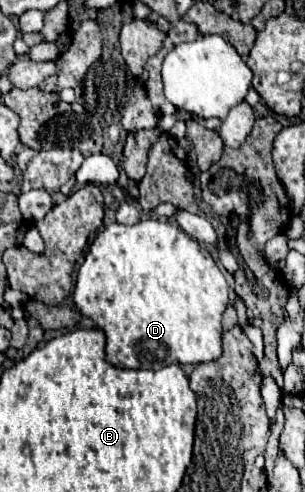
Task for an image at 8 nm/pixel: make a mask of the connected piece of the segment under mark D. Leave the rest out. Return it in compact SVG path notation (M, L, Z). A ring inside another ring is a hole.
M149 218L149 220L141 220L141 222L133 224L133 226L125 226L125 224L117 224L117 222L105 226L97 234L97 238L93 240L93 244L89 246L85 262L81 264L81 268L78 270L73 300L75 300L75 306L79 308L79 312L83 316L91 318L95 322L95 326L105 332L105 336L107 336L107 362L113 364L115 368L159 370L159 368L169 366L169 364L203 364L203 362L217 360L221 356L221 352L223 352L223 348L221 348L221 334L223 334L223 330L221 330L221 316L223 316L223 312L225 312L225 308L229 304L229 286L227 286L227 280L221 274L221 270L217 268L217 264L211 258L211 254L205 248L201 250L201 246L199 246L197 240L193 240L191 236L187 236L179 226L175 226L171 222Z

